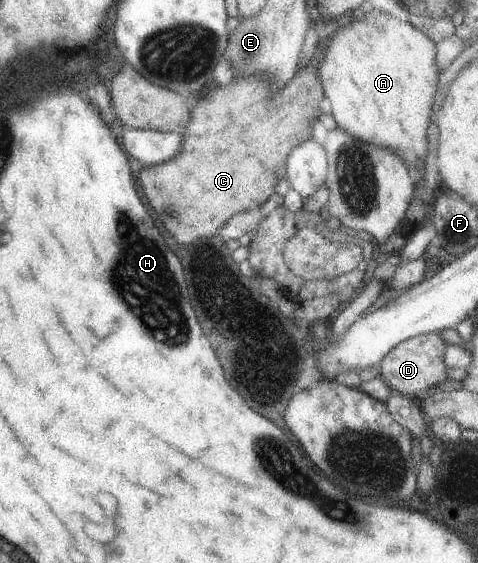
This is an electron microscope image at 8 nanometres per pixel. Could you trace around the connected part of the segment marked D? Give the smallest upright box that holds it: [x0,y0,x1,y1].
[377,332,446,397]

